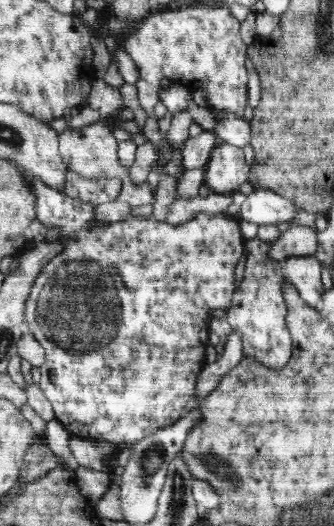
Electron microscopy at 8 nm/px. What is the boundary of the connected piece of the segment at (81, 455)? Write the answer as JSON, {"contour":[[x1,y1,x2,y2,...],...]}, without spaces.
{"contour":[[73,437,68,440,68,447,79,466,96,469,112,476,112,470,117,465,116,457,122,445]]}

